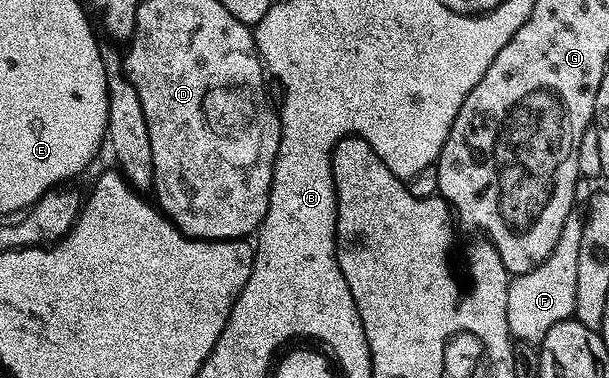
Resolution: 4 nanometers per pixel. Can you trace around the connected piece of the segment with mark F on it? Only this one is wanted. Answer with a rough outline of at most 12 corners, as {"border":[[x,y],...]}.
{"border":[[586,218],[508,284],[513,339],[543,343],[575,319]]}

